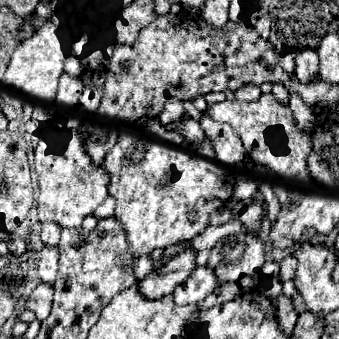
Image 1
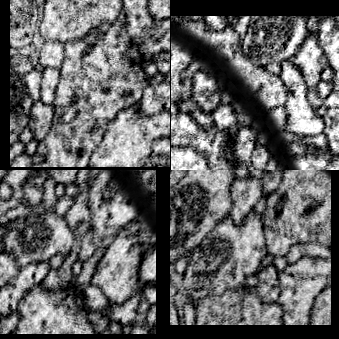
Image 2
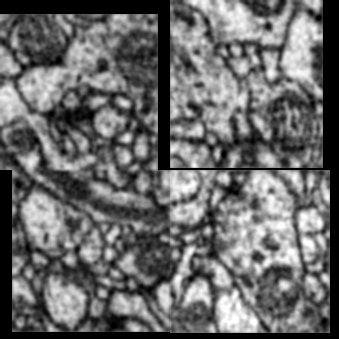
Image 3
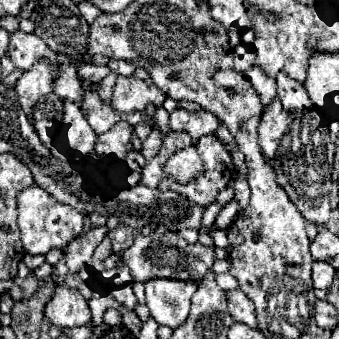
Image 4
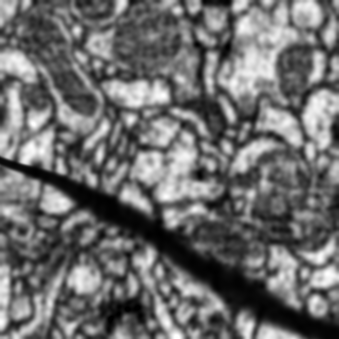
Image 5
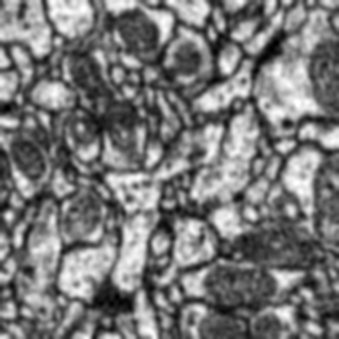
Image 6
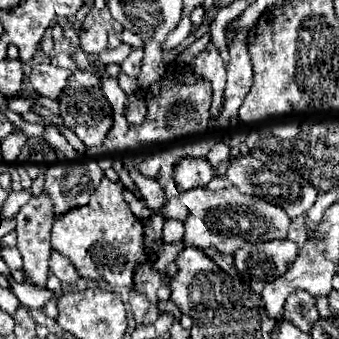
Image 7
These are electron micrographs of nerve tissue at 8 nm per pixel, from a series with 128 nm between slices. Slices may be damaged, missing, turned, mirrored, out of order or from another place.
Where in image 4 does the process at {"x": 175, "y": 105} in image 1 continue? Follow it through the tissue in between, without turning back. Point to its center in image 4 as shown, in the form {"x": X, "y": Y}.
{"x": 151, "y": 147}

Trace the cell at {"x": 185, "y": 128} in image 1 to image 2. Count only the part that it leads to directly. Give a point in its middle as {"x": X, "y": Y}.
{"x": 223, "y": 117}

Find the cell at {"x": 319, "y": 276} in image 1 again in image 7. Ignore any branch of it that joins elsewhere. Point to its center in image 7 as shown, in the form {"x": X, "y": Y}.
{"x": 97, "y": 316}

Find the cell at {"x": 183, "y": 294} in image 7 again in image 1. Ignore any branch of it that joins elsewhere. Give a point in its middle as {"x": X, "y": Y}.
{"x": 201, "y": 283}

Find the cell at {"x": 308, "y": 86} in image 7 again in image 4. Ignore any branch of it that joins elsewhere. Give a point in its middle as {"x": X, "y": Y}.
{"x": 285, "y": 44}

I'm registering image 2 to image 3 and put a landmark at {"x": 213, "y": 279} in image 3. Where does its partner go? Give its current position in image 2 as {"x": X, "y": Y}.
{"x": 141, "y": 115}

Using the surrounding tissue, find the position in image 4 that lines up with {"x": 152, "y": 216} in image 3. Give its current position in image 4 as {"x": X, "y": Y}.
{"x": 143, "y": 209}

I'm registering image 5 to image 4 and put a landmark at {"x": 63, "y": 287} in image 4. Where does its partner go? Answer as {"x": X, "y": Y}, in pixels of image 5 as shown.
{"x": 80, "y": 243}

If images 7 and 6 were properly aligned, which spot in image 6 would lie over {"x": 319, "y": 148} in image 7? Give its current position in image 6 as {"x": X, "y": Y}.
{"x": 338, "y": 215}

